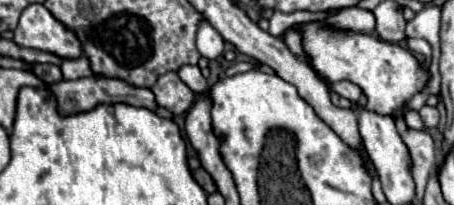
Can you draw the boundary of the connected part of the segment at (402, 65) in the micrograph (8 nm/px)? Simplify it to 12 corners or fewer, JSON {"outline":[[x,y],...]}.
{"outline":[[296,24],[324,82],[350,80],[392,114],[428,82],[412,52],[374,34]]}

